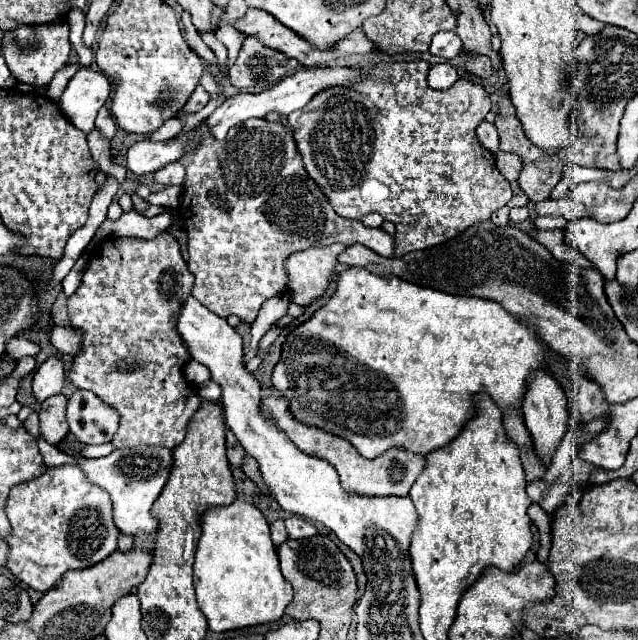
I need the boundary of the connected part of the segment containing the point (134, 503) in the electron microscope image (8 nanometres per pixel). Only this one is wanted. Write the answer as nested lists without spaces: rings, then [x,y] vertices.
[[[37,437],[37,447],[43,455],[43,461],[49,467],[55,467],[55,465],[61,467],[61,465],[69,465],[69,463],[79,465],[91,483],[99,485],[101,489],[105,489],[111,495],[113,521],[121,533],[141,537],[141,535],[153,533],[157,529],[157,521],[151,515],[151,505],[159,497],[159,493],[169,477],[169,471],[171,471],[173,459],[171,459],[169,449],[163,449],[163,447],[157,447],[157,449],[115,449],[107,457],[87,459],[87,457],[67,455],[63,451],[59,451],[57,447],[49,445],[43,437]]]

